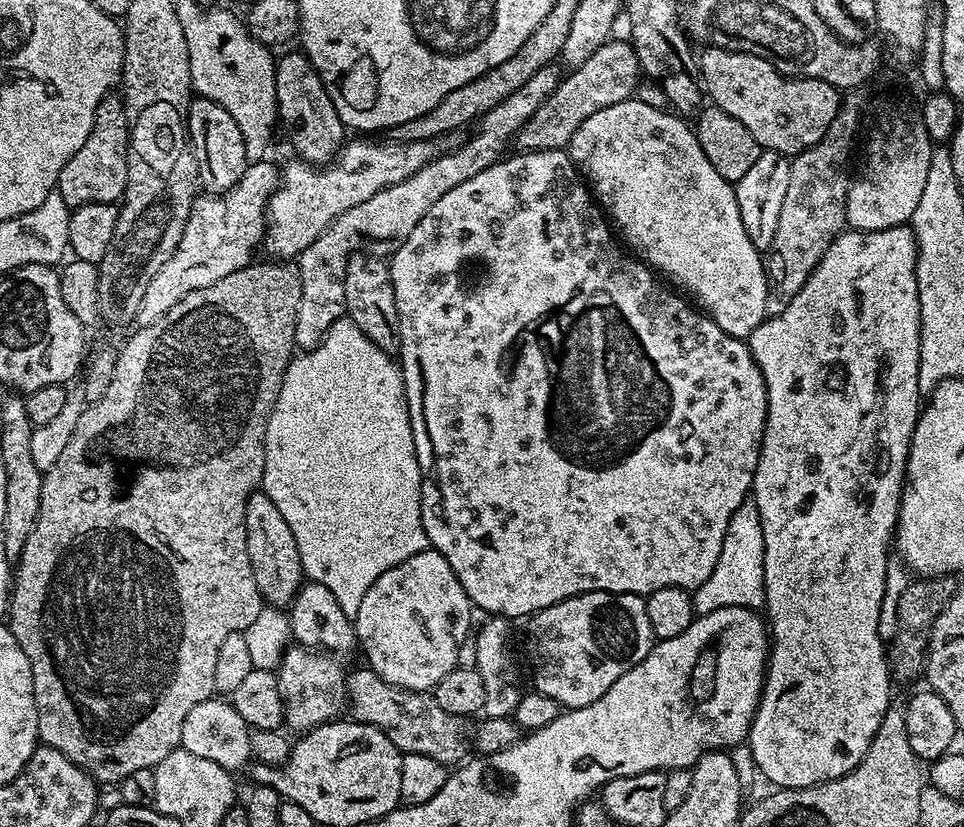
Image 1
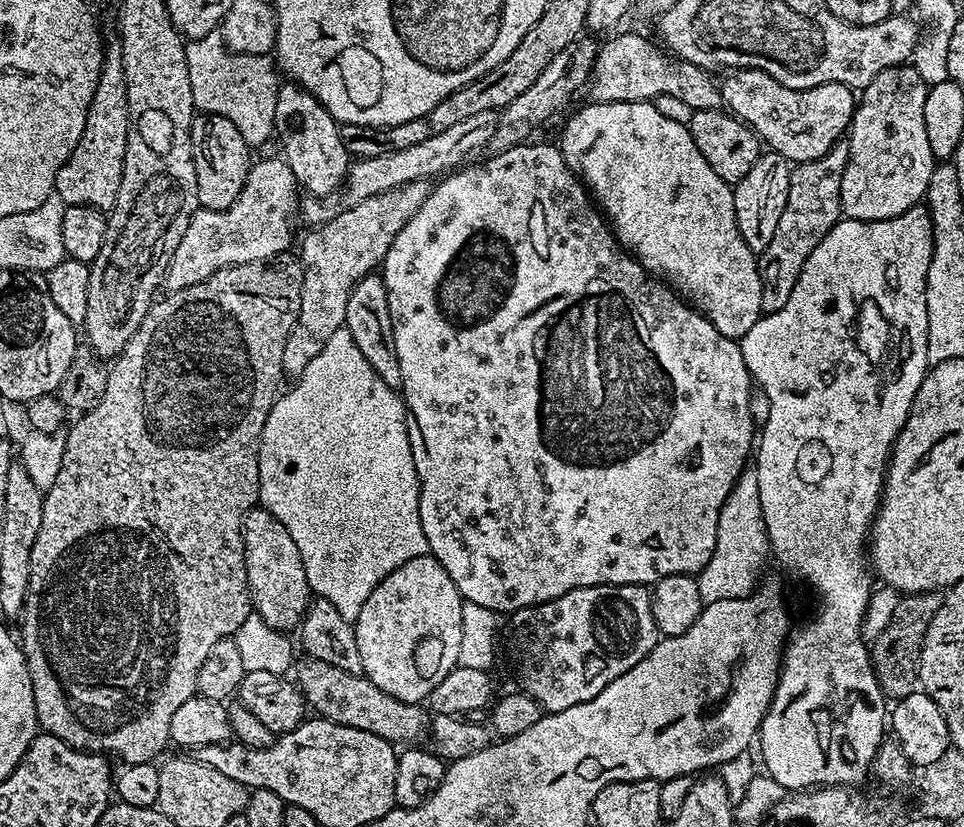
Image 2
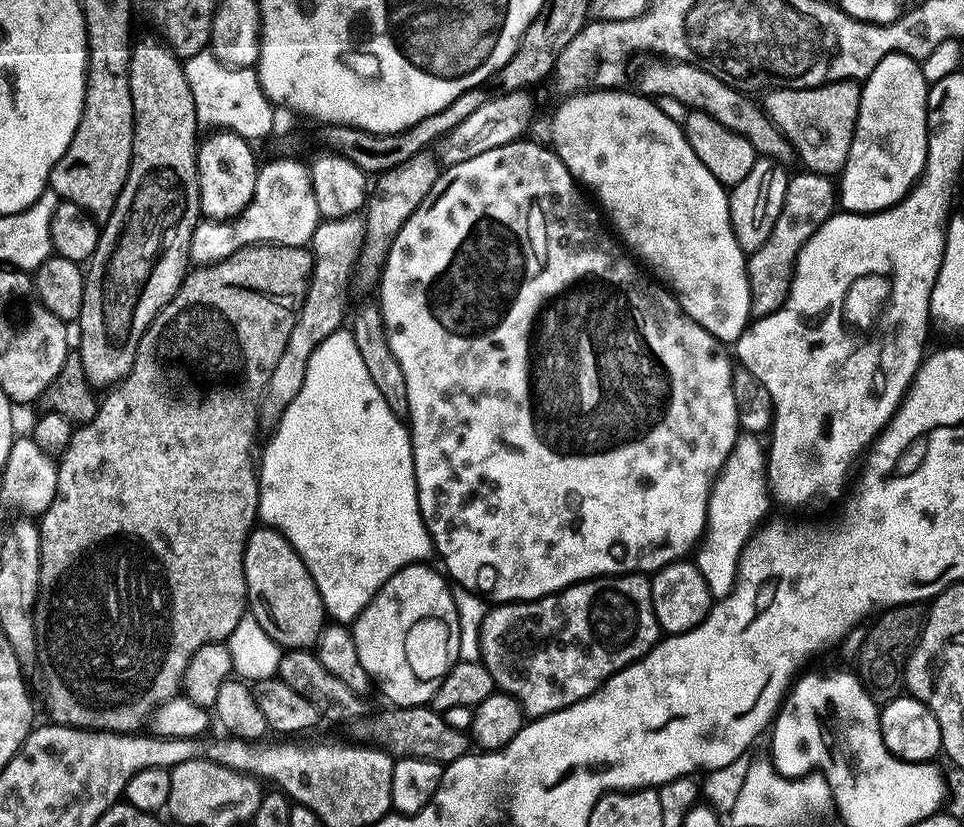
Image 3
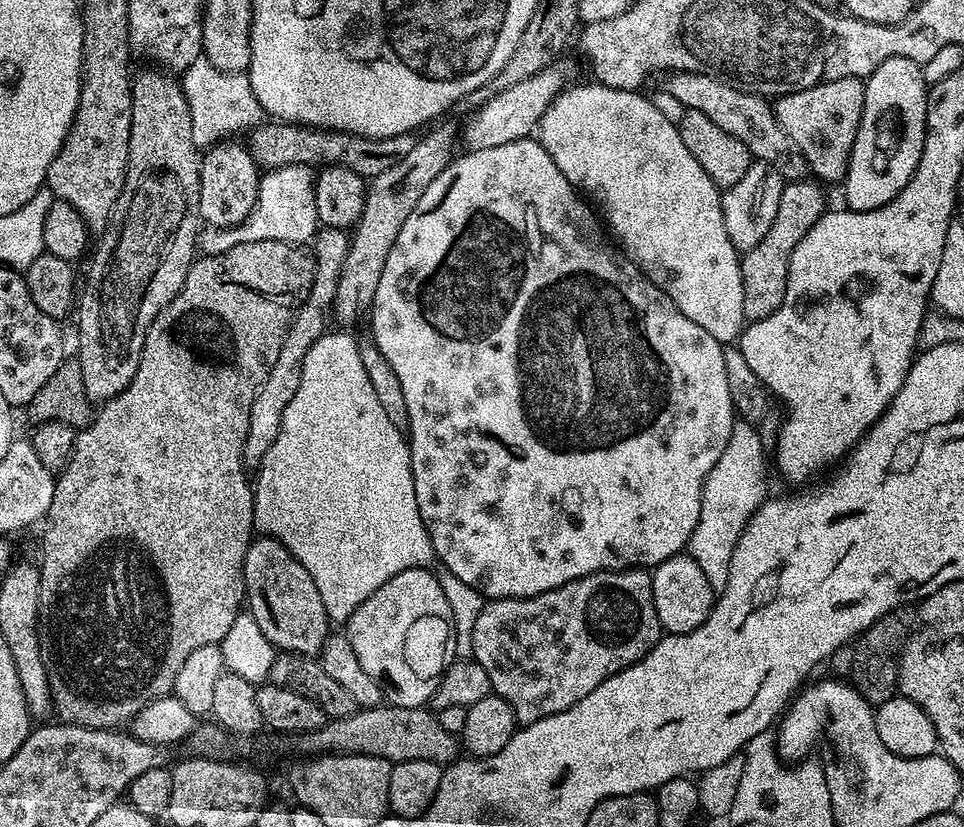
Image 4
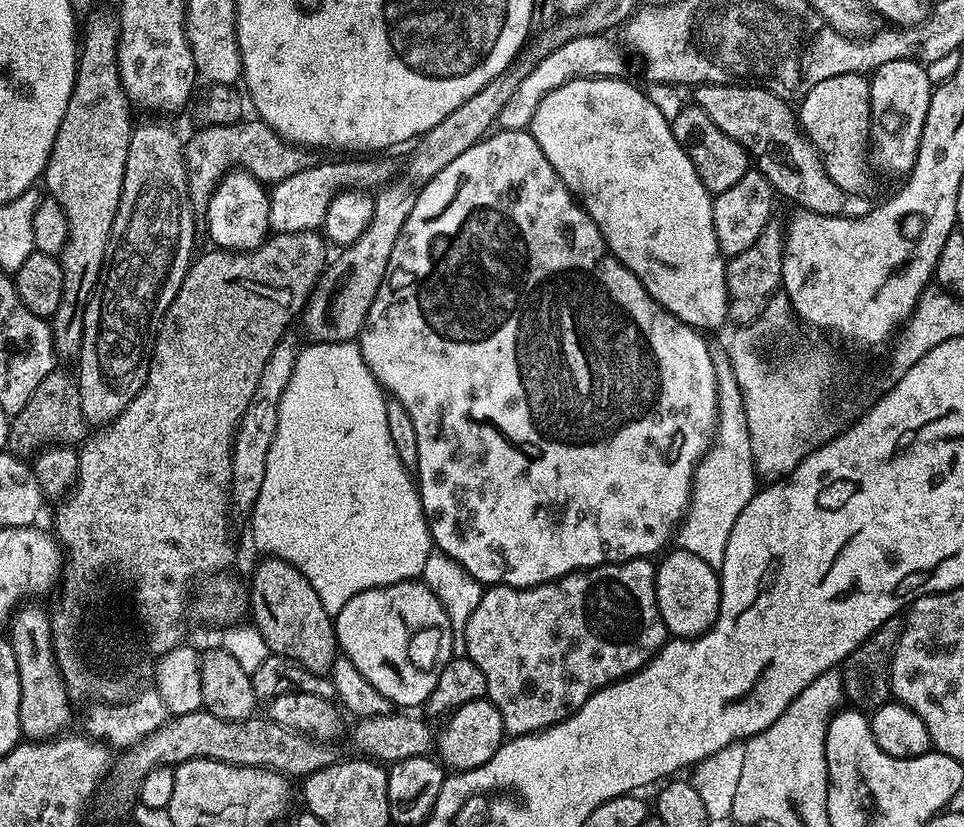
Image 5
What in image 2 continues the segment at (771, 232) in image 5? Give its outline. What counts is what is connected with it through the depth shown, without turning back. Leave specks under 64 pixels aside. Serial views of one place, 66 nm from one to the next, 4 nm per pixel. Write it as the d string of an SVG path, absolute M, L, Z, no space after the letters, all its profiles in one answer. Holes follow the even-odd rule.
M837 142L822 158L795 165L791 169L782 218L778 218L778 227L774 229L774 238L770 238L770 246L766 246L766 250L758 256L762 282L761 313L777 312L786 306L786 298L790 298L790 290L794 290L806 258L841 220L840 183L847 164L847 143Z

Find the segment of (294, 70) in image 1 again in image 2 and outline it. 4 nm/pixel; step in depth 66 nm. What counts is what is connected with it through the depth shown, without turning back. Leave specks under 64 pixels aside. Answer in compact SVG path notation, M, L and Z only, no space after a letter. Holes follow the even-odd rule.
M284 82L276 90L276 126L280 144L284 147L282 158L296 175L296 183L316 198L332 198L341 191L348 179L350 157L342 142L340 124L332 113L318 102L313 92L307 92L295 82Z

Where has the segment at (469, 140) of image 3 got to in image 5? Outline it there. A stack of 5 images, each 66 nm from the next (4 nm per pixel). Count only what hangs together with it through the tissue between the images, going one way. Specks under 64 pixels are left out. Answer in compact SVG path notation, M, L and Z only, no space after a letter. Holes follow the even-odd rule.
M603 35L579 36L562 46L558 46L546 58L529 68L526 78L518 82L518 90L510 94L510 100L502 106L498 124L504 130L524 130L529 127L534 118L534 110L538 110L538 102L550 90L558 90L571 80L594 80L598 76L620 78L624 73L624 56L612 44L607 44Z

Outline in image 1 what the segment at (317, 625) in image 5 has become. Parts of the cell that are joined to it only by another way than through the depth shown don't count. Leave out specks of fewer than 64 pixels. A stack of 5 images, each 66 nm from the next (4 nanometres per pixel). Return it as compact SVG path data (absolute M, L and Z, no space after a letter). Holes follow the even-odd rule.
M262 490L253 492L246 506L246 550L250 554L252 577L258 582L261 601L277 609L287 609L296 591L305 583L304 567L290 525Z

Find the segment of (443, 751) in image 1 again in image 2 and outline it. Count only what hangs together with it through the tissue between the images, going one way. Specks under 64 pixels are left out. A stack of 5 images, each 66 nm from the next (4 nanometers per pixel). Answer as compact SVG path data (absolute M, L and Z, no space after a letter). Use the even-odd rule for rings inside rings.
M305 655L304 660L297 659L294 664L294 683L300 689L304 696L304 703L309 709L312 708L317 717L329 720L330 722L338 722L342 726L354 726L354 730L366 730L378 734L383 740L392 741L393 745L404 746L409 742L416 742L420 735L427 733L430 728L430 716L420 704L411 704L410 702L402 702L398 698L394 698L390 694L386 694L382 690L378 690L378 686L374 686L374 682L370 682L368 677L361 674L346 674L346 670L338 670L338 666L330 666L330 662L322 662L318 658Z

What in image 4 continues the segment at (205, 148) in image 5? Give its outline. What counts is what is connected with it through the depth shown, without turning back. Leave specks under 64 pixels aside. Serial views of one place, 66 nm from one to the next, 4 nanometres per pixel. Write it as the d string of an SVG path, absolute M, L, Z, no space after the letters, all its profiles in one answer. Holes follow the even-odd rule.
M261 122L251 129L246 136L246 147L252 160L261 169L271 170L306 164L309 166L335 166L349 168L354 174L371 178L382 174L382 170L390 170L414 150L417 137L411 131L393 136L363 136L339 128L310 128L296 122Z

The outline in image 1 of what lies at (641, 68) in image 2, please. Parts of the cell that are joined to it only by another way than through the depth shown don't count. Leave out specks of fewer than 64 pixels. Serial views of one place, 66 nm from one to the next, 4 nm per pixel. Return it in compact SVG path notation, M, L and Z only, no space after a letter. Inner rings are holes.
M609 38L605 44L598 46L584 62L568 72L569 76L565 75L561 79L550 98L546 98L542 106L538 106L534 114L530 114L530 118L516 135L514 144L517 149L525 152L567 149L574 130L578 130L578 126L582 126L582 122L586 122L590 114L598 114L598 110L614 106L635 93L642 80L640 63L631 43L627 39L616 39Z

